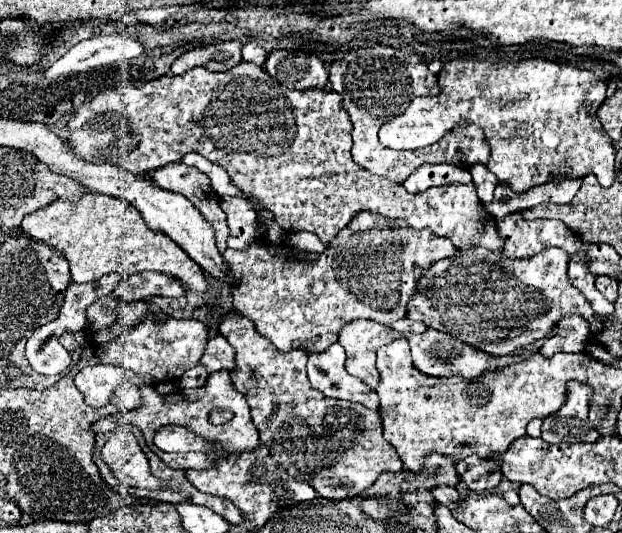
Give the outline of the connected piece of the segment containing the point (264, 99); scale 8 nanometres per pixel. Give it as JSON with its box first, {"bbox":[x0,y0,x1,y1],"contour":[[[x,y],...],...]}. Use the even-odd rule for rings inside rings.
{"bbox":[67,62,503,250],"contour":[[[239,62],[235,68],[227,70],[227,72],[211,72],[207,68],[191,68],[187,70],[185,74],[181,76],[161,76],[161,78],[155,78],[151,82],[145,82],[143,86],[135,88],[135,86],[117,86],[117,88],[111,88],[111,90],[105,90],[101,94],[97,94],[93,100],[89,102],[83,102],[69,118],[67,122],[67,130],[69,130],[69,146],[71,146],[71,152],[77,152],[77,156],[81,156],[81,160],[85,162],[93,162],[93,164],[117,164],[123,172],[129,172],[133,176],[147,176],[149,172],[155,172],[157,168],[163,168],[165,164],[171,164],[171,162],[179,162],[185,154],[189,152],[197,152],[205,158],[209,158],[213,164],[219,164],[221,168],[227,170],[229,178],[243,190],[243,192],[249,192],[253,198],[253,206],[263,206],[267,210],[271,210],[275,214],[275,222],[287,232],[287,234],[295,234],[295,232],[301,232],[301,230],[307,230],[307,232],[313,232],[321,238],[323,244],[329,244],[337,232],[341,228],[345,228],[349,224],[349,220],[359,212],[359,210],[369,210],[369,212],[377,212],[377,214],[383,214],[383,216],[389,216],[389,218],[403,218],[409,222],[411,228],[429,228],[431,232],[435,232],[437,236],[445,236],[449,238],[459,250],[461,248],[471,248],[471,246],[483,246],[483,248],[489,248],[489,250],[501,250],[503,244],[501,244],[501,236],[497,232],[497,222],[493,216],[489,216],[489,212],[485,212],[483,204],[479,202],[477,198],[477,188],[473,182],[469,184],[449,184],[449,186],[441,186],[441,188],[429,188],[425,192],[419,192],[419,194],[409,194],[403,184],[397,184],[397,182],[391,182],[387,178],[379,178],[379,176],[373,176],[369,174],[369,170],[361,168],[359,164],[353,162],[351,158],[351,130],[353,130],[353,124],[349,120],[349,114],[345,112],[343,104],[341,104],[341,96],[337,96],[337,92],[333,90],[325,90],[325,88],[311,88],[311,90],[285,90],[281,84],[277,84],[277,80],[273,80],[265,70],[263,66],[257,66],[257,64],[249,64],[249,62]]]}

